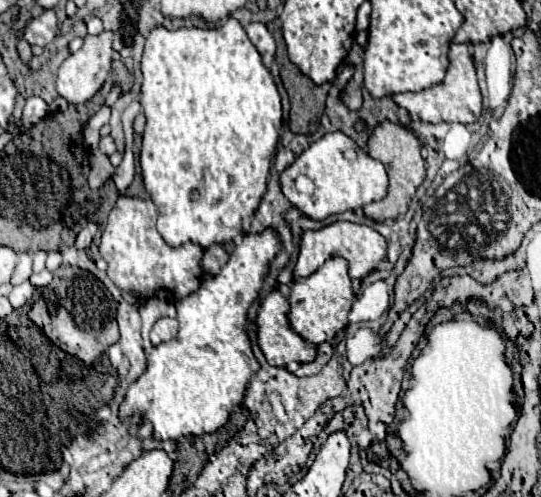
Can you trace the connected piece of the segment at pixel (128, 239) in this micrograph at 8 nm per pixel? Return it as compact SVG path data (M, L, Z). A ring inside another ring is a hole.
M120 196L102 232L100 254L108 262L108 278L118 286L122 298L136 306L146 298L166 298L178 302L200 286L200 260L204 250L196 244L170 248L156 230L156 206L152 200Z

